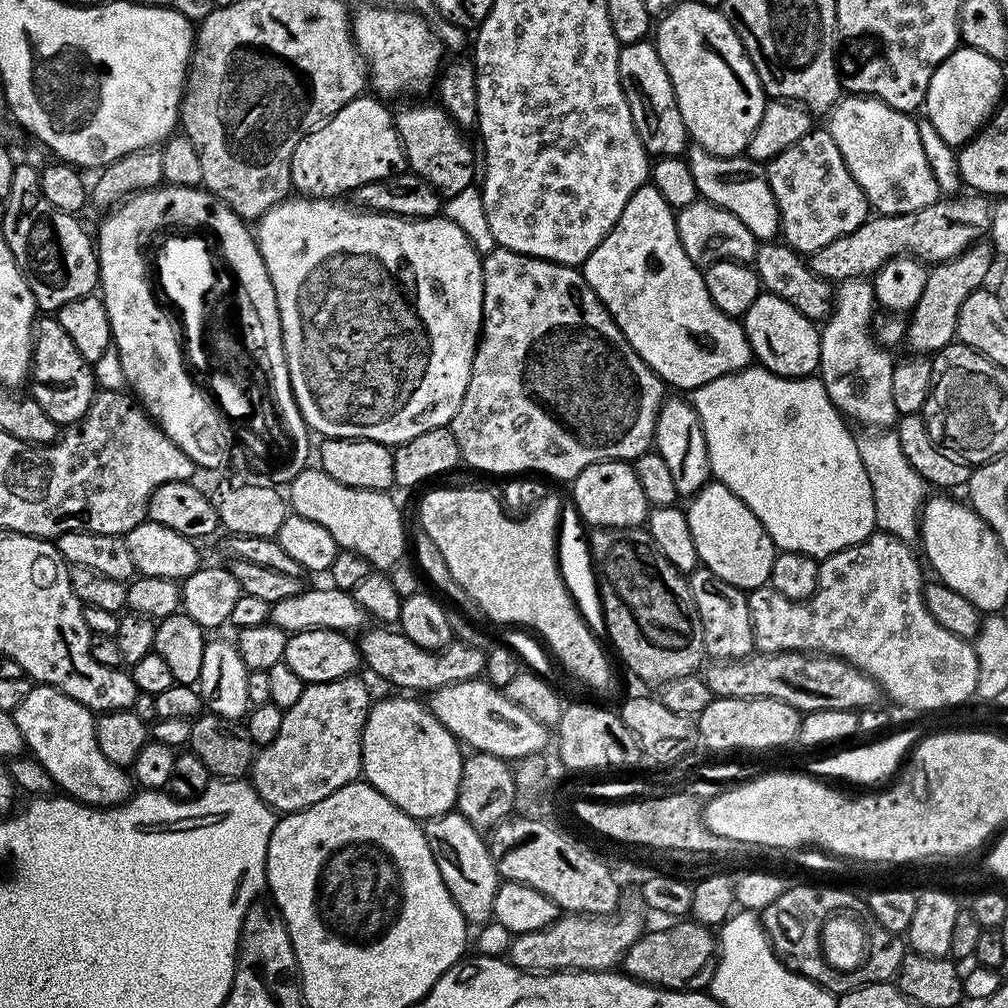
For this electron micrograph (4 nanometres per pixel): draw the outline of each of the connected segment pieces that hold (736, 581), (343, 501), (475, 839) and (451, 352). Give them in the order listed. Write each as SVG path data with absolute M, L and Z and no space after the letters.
M709 482L687 501L686 511L690 534L694 537L694 546L698 546L698 558L703 567L714 570L718 578L735 588L751 590L768 584L778 549L742 498L735 496L725 484Z
M309 466L292 479L286 496L295 515L318 522L334 538L337 549L356 552L373 569L390 570L405 559L404 520L388 492L342 486L342 482L334 482L319 466Z
M453 810L427 821L423 830L434 854L438 874L442 874L442 882L446 882L446 890L450 890L450 898L454 898L458 910L462 910L464 919L472 926L488 923L493 919L494 894L502 881L496 872L489 841L480 837L483 836L481 829L475 828L462 813Z
M289 198L260 217L254 228L256 244L260 248L262 262L266 262L266 270L270 274L270 282L274 286L278 302L284 357L288 363L292 393L309 429L313 433L321 432L321 437L373 440L389 446L405 444L418 438L418 434L426 434L426 430L449 427L466 394L466 386L472 373L472 359L476 346L480 343L480 325L484 323L482 256L466 233L447 218L405 220L402 216L365 212L347 203L340 203L344 202L337 202L332 198Z

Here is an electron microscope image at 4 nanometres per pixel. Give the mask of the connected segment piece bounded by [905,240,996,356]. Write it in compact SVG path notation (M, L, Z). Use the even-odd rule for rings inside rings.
M976 241L962 255L952 260L939 261L930 269L925 290L910 313L905 336L905 345L915 355L931 355L953 343L956 337L958 312L969 294L983 287L996 259L996 251L991 241Z

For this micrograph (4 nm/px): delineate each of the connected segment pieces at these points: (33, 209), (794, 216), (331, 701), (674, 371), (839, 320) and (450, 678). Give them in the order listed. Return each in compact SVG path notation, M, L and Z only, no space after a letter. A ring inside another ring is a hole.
M17 163L10 194L3 203L6 218L2 222L2 238L10 246L10 254L14 254L14 262L30 286L37 309L44 311L45 308L48 311L45 313L52 314L66 306L66 302L97 291L100 282L97 245L73 213L58 210L46 202L37 165Z
M813 130L806 133L794 146L782 150L773 160L767 161L766 175L770 182L770 190L774 192L774 202L778 204L780 215L780 236L798 254L811 254L822 250L822 246L830 246L830 242L838 242L846 234L854 234L858 226L862 226L870 216L870 205L862 186L854 180L843 161L842 151L827 130Z
M359 675L343 676L334 682L318 682L305 684L302 698L294 702L294 706L284 709L282 727L278 730L274 742L263 745L256 753L250 769L250 783L260 798L266 801L277 813L287 814L301 812L314 802L322 802L322 798L330 798L334 790L342 790L342 786L355 784L361 779L362 766L362 734L366 726L368 709L374 703L374 696L359 680Z
M650 182L643 184L632 195L630 202L626 202L626 210L622 210L622 218L618 218L618 222L614 222L610 234L606 234L606 238L602 238L602 242L594 250L594 254L590 254L590 258L584 260L582 271L590 290L594 290L594 294L604 304L605 310L612 316L613 322L622 330L626 342L630 342L630 346L636 351L638 358L642 358L642 362L646 362L646 366L650 366L650 370L654 370L654 374L659 376L669 389L695 390L706 382L714 382L714 378L722 378L731 372L741 372L753 363L752 347L744 333L743 323L737 317L727 316L722 310L718 310L718 306L714 306L714 298L710 298L710 290L706 290L703 271L697 264L690 262L690 258L686 258L686 250L682 250L682 242L678 238L676 229L676 212L668 205L666 198L662 198L662 194L658 194L658 190Z
M867 279L841 280L835 285L832 312L819 329L818 379L826 386L826 394L830 394L830 402L834 402L841 416L849 421L857 420L858 423L865 424L868 427L865 429L868 430L888 430L895 425L898 419L893 397L894 360L888 357L891 356L889 349L880 347L872 336L872 318L877 308L876 295Z
M371 626L365 627L358 636L358 647L360 650L360 659L363 667L369 668L376 676L381 676L388 684L393 684L393 689L403 690L408 694L420 694L416 692L424 692L423 694L431 694L437 692L442 686L450 686L456 682L466 682L467 680L475 680L485 675L485 649L475 648L469 644L461 644L453 642L440 652L434 650L426 650L422 646L418 646L414 642L410 642L410 638L406 638L403 632L392 626Z

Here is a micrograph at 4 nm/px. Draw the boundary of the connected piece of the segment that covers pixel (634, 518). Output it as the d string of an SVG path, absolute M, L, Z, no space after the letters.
M607 460L586 466L582 474L571 481L571 503L575 505L581 521L585 525L592 524L598 528L638 528L647 521L650 505L646 494L642 494L642 486L638 482L638 474L634 474L631 463L623 460Z

